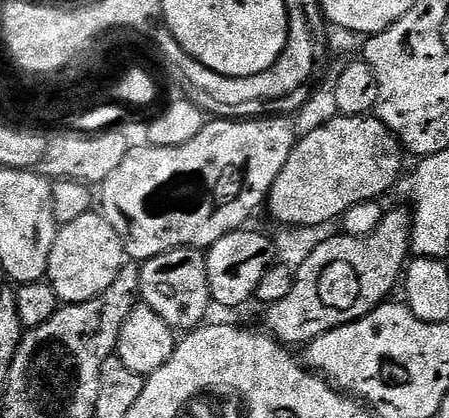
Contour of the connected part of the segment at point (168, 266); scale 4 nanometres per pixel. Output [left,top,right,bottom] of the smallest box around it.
[140,249,211,331]

